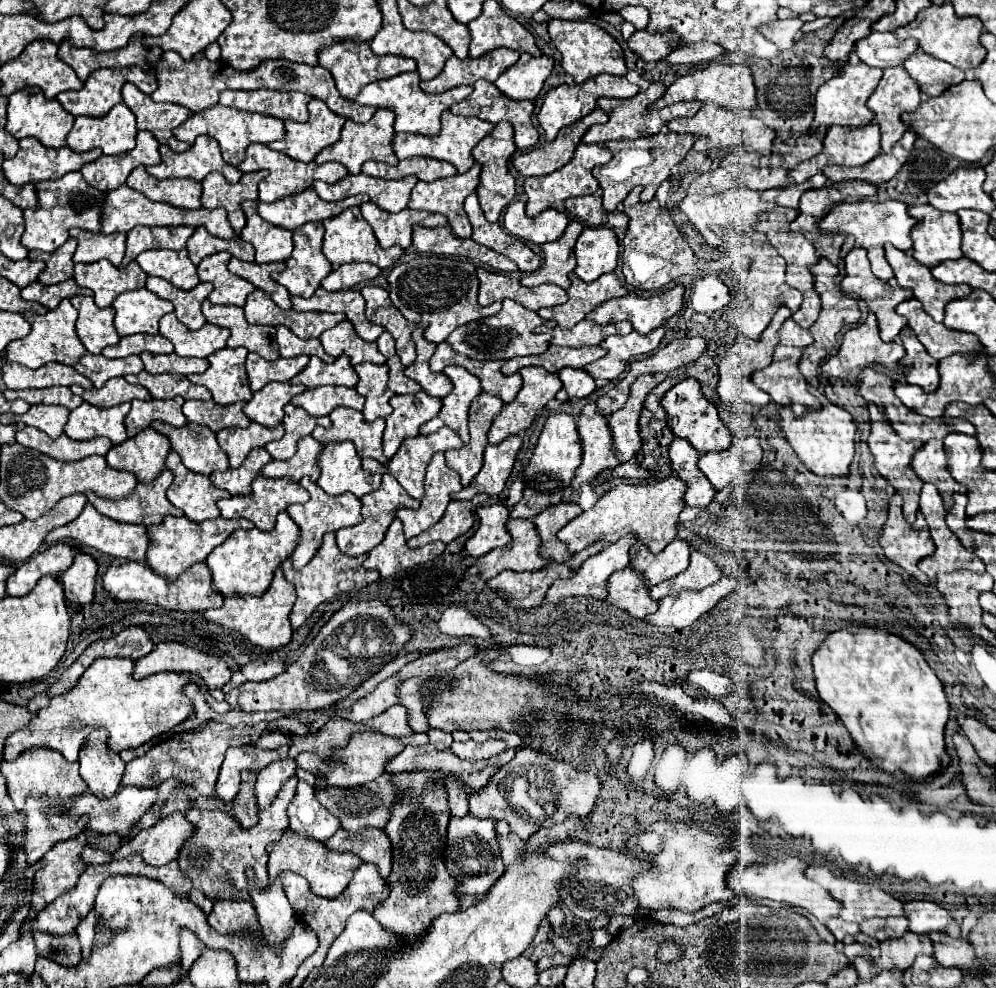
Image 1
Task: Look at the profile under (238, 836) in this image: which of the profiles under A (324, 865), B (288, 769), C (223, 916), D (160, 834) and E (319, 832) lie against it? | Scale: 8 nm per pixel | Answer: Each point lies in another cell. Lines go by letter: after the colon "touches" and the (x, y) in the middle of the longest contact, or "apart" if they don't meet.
A: touches (267, 854)
B: touches (277, 792)
C: touches (233, 900)
D: touches (188, 836)
E: touches (291, 801)

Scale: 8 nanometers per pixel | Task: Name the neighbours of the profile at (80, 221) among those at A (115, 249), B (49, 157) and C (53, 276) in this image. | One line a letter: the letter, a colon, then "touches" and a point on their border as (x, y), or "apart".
A: touches (82, 229)
B: touches (58, 178)
C: touches (49, 251)

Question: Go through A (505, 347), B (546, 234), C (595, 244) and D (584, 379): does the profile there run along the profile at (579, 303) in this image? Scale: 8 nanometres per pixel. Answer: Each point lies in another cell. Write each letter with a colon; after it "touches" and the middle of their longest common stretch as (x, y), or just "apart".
A: touches (540, 316)
B: apart
C: touches (591, 281)
D: apart

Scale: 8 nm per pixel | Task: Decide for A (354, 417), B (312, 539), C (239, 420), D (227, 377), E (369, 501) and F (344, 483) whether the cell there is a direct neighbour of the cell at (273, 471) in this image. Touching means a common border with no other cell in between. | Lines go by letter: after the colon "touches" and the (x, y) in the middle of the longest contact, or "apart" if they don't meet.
A: touches (317, 440)
B: touches (309, 478)
C: apart
D: apart
E: apart
F: touches (317, 464)

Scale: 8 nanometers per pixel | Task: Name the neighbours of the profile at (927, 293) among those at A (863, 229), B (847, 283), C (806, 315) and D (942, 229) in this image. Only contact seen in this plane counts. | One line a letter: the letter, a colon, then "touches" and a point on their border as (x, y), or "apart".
A: touches (886, 258)
B: touches (904, 287)
C: apart
D: touches (917, 260)

